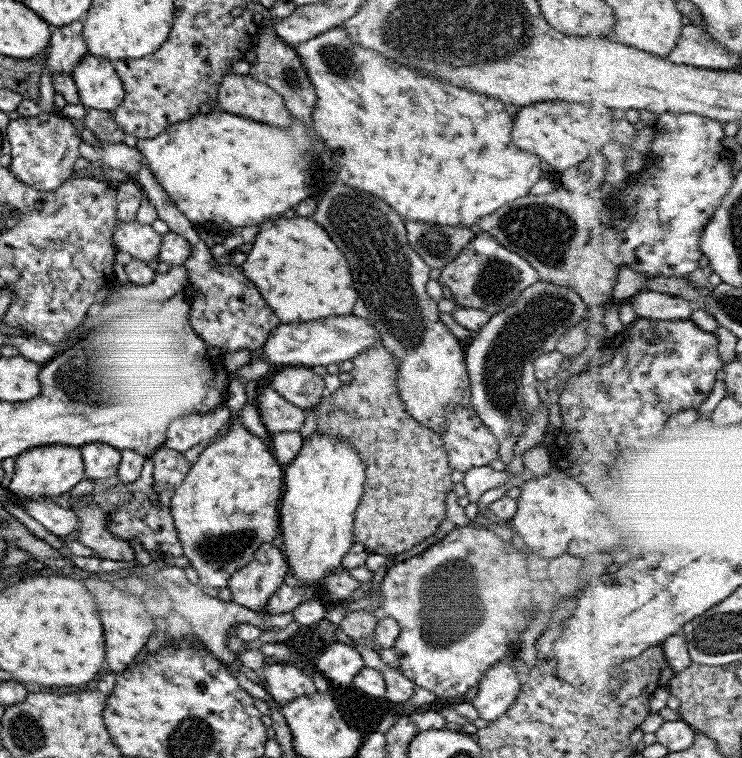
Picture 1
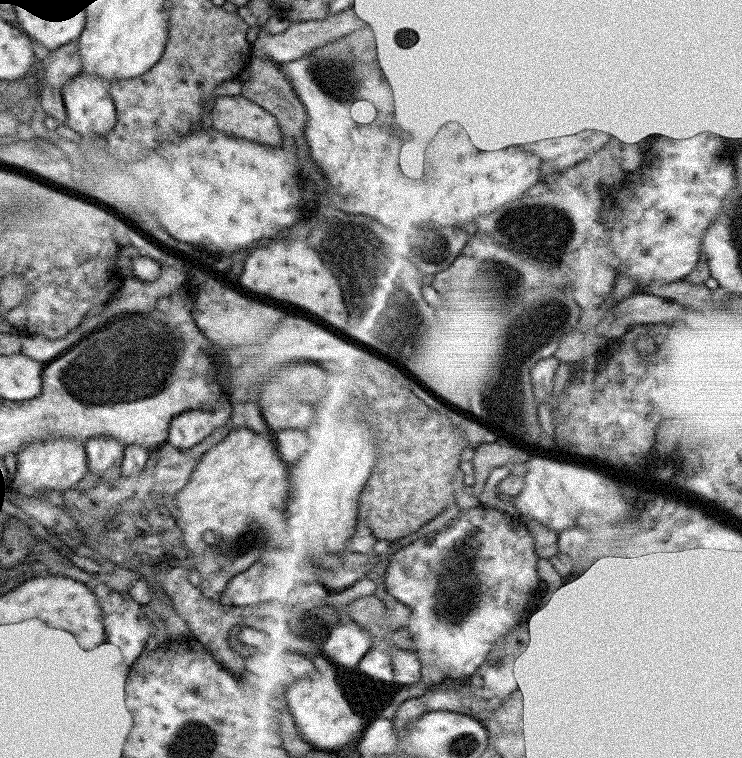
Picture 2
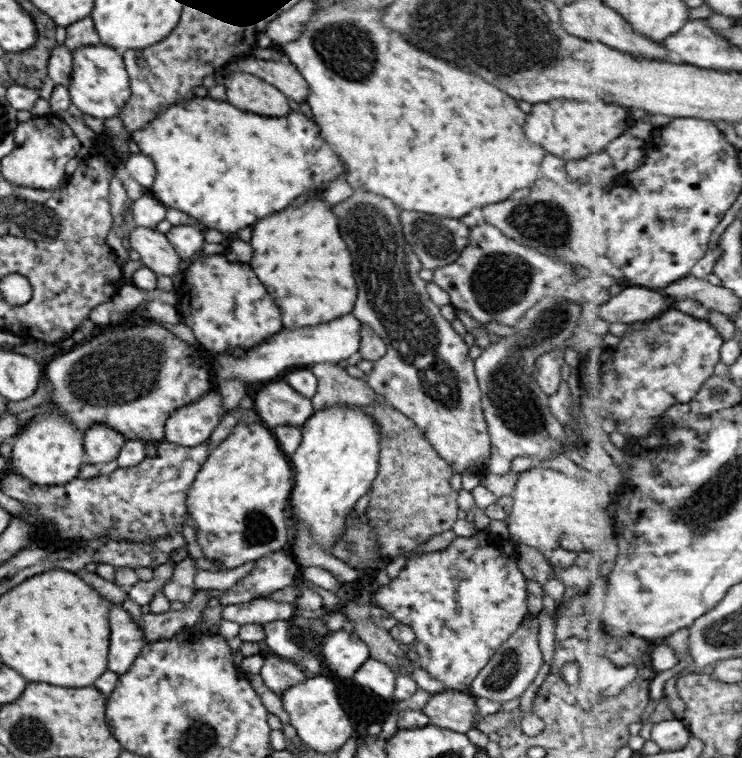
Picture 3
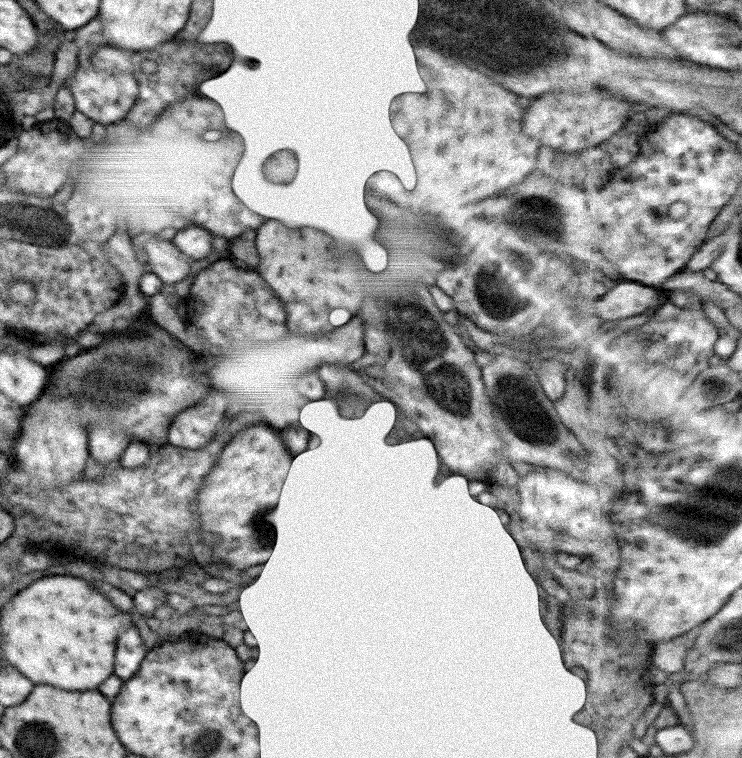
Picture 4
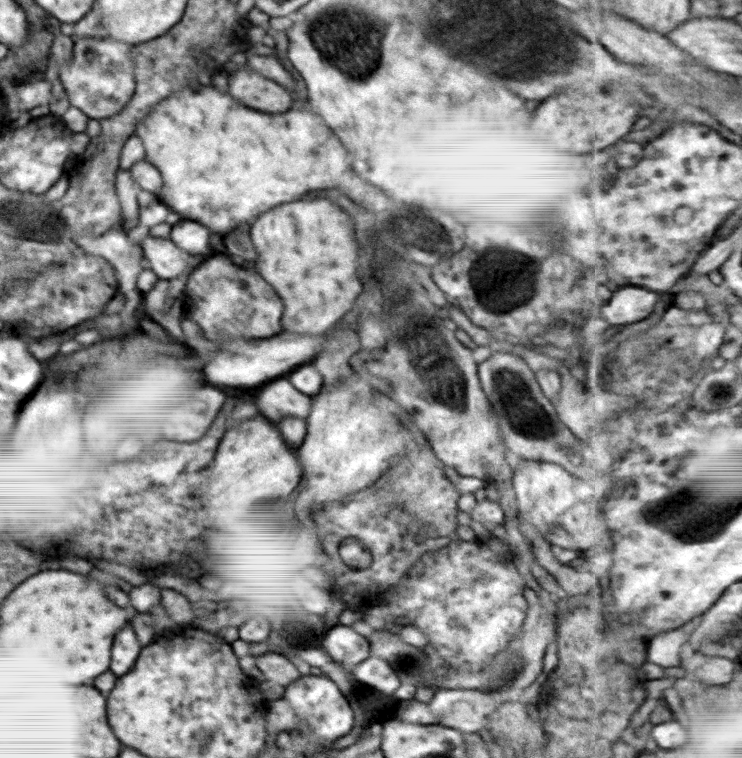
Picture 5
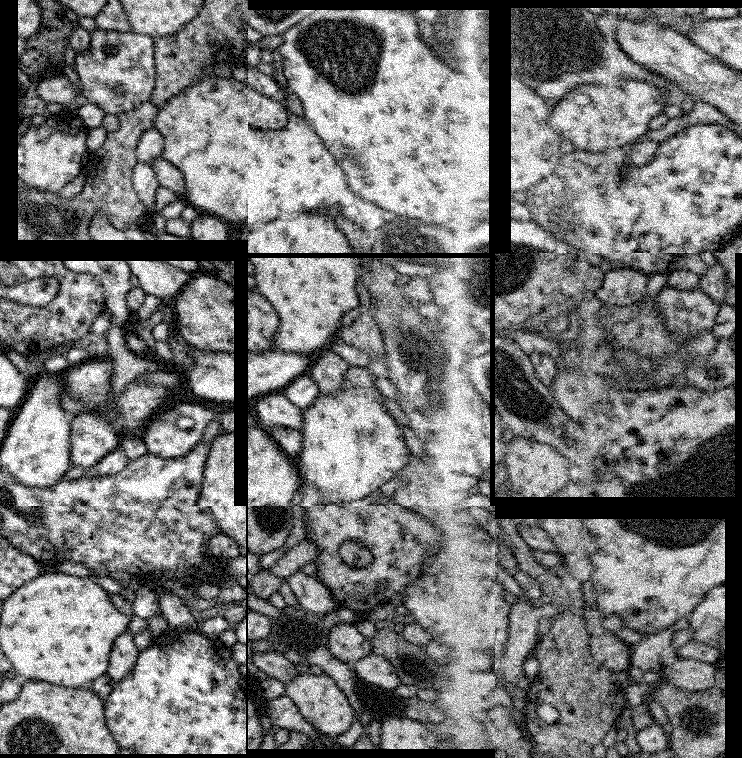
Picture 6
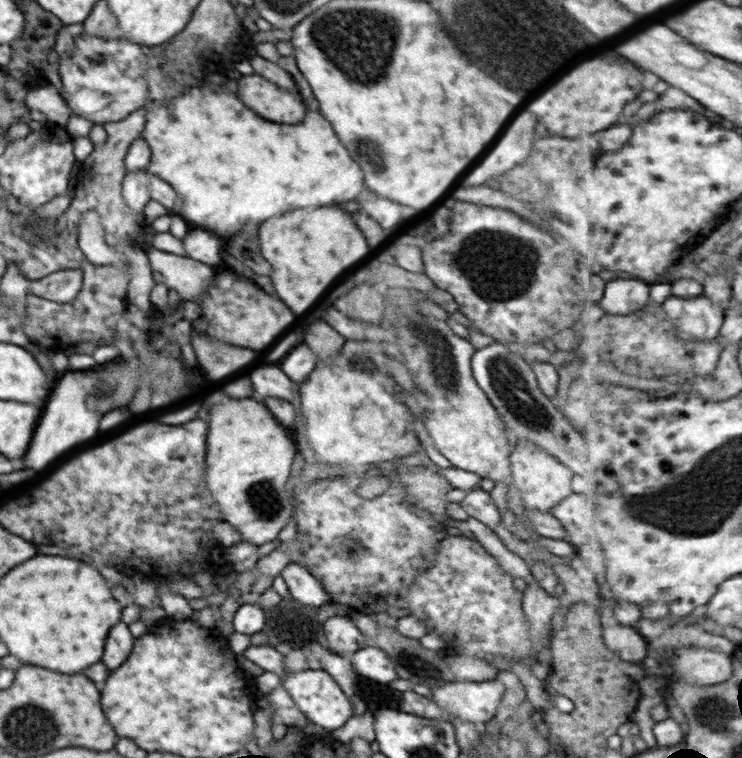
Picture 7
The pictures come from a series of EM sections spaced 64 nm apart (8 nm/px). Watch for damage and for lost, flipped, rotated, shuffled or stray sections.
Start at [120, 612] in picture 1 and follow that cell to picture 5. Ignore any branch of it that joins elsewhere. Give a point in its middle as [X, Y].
[126, 647]

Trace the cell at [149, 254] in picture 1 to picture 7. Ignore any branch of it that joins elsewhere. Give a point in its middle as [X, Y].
[192, 279]

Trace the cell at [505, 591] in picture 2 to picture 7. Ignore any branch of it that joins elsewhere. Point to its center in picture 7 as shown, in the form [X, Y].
[468, 597]

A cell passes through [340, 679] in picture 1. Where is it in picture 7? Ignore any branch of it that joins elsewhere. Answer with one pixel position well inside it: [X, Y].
[342, 633]

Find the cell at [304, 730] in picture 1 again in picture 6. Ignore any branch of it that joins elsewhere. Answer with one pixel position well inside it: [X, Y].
[320, 701]

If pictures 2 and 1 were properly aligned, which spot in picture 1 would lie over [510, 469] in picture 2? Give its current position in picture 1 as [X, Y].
[501, 493]

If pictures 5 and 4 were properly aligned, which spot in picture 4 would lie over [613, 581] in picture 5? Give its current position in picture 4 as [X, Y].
[618, 586]

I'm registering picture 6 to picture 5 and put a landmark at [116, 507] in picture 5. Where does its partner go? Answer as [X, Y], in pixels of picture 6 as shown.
[114, 511]

